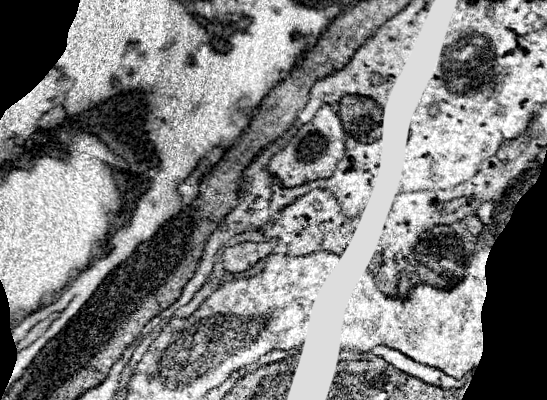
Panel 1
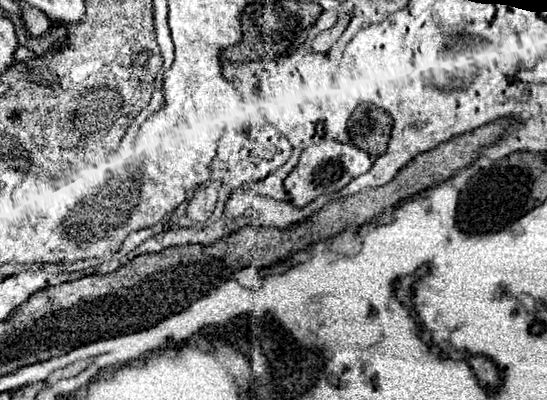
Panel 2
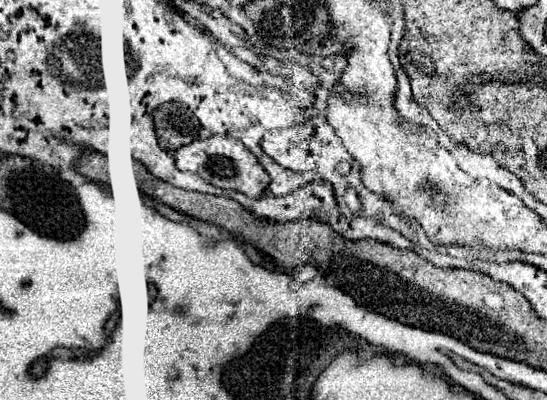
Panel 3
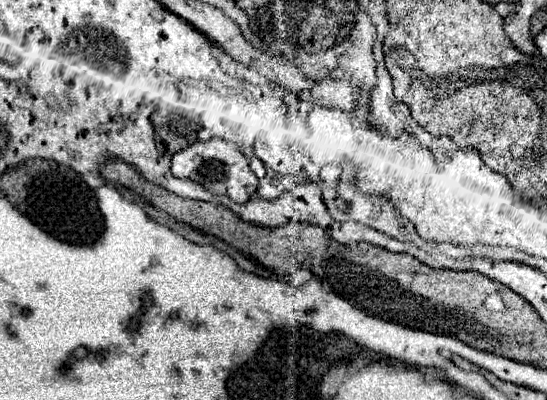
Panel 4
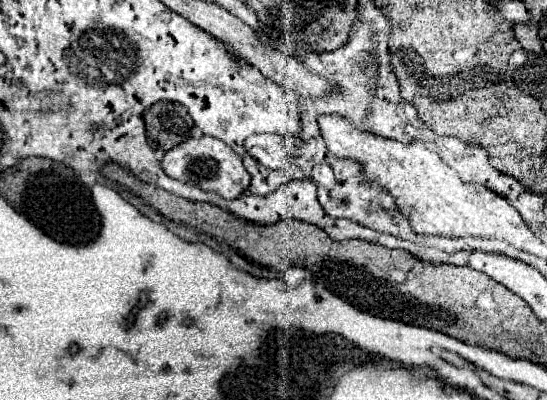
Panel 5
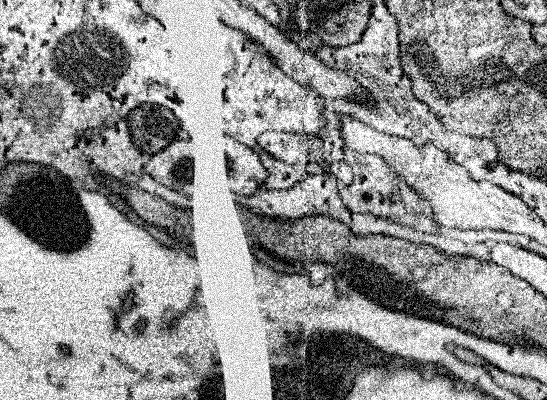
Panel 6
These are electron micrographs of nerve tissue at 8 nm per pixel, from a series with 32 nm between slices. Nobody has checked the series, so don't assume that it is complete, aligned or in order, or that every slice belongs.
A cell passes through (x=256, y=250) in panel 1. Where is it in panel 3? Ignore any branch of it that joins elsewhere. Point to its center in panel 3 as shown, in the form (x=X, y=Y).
(x=352, y=199)

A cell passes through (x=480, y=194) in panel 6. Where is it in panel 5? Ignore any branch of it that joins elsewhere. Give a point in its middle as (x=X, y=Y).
(x=425, y=189)

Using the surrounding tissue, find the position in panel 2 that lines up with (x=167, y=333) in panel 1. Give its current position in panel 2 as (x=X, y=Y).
(x=107, y=249)

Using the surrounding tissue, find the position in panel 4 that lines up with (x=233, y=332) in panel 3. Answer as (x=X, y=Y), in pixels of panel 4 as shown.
(x=234, y=336)

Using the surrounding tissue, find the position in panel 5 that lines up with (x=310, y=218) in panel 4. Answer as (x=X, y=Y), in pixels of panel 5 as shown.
(x=303, y=215)

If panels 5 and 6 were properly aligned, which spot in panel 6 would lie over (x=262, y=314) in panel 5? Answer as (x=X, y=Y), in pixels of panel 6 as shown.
(x=284, y=310)

